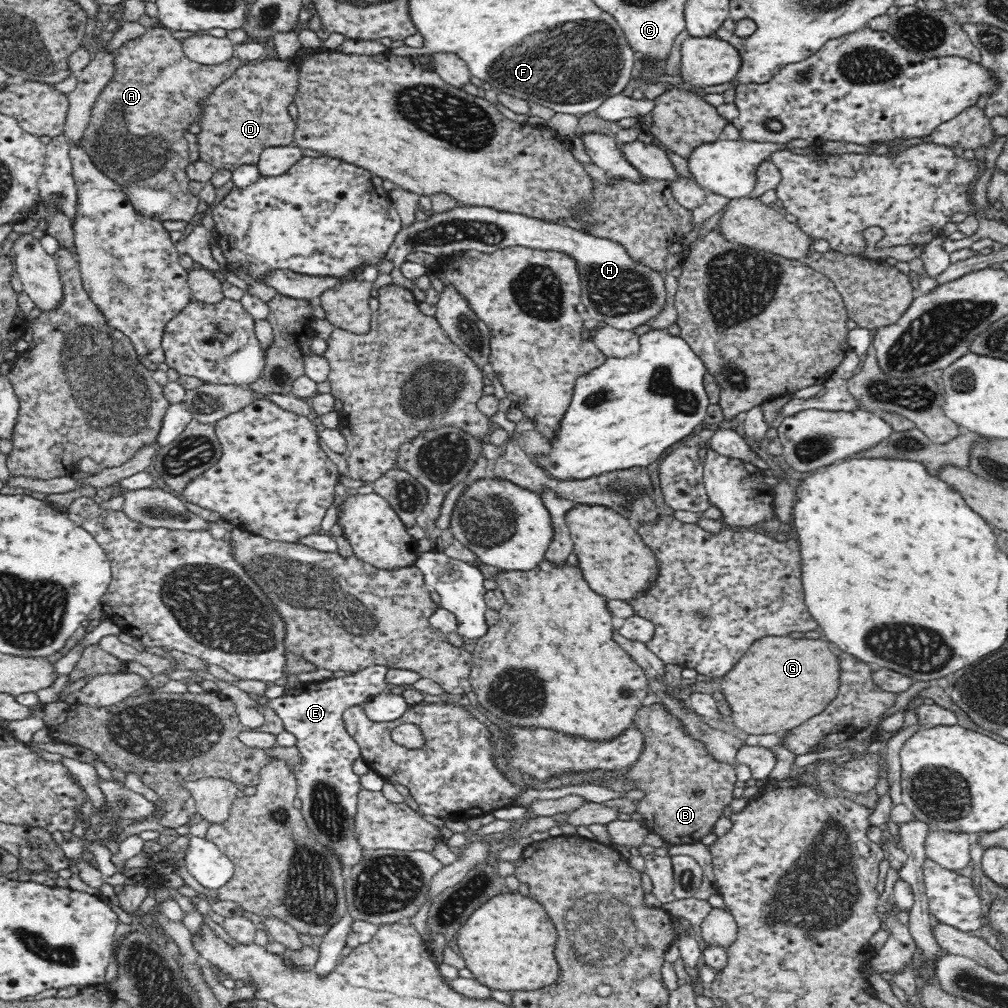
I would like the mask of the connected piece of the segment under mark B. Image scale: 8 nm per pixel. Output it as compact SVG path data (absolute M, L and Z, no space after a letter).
M656 702L651 706L642 706L633 719L636 730L640 730L643 736L643 752L639 755L636 763L622 773L625 782L632 784L632 787L625 791L640 790L643 797L632 800L635 810L642 815L642 824L651 833L658 834L662 840L670 845L694 844L702 842L703 838L710 833L714 833L717 821L724 817L724 809L728 807L736 782L736 771L731 765L722 763L708 751L704 743L692 738L682 725L680 719L667 712L666 706L662 702Z

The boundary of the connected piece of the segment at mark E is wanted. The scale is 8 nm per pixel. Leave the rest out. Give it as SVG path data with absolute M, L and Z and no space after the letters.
M384 665L369 666L343 678L298 685L283 696L270 700L269 704L281 719L285 731L297 738L296 747L304 757L302 764L293 766L303 818L316 840L337 854L345 872L362 858L364 850L354 837L356 796L362 786L360 777L352 771L352 763L361 757L361 749L348 734L343 713L384 694L388 684L386 673Z

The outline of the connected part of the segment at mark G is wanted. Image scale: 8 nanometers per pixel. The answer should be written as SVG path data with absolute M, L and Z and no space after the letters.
M788 635L772 636L772 638L764 637L754 642L754 644L744 653L744 656L740 658L740 662L738 662L736 666L732 666L732 668L724 674L724 677L718 681L722 687L722 695L725 697L726 702L729 702L731 709L730 716L737 728L749 735L780 734L801 726L815 715L820 715L822 710L825 710L826 706L828 706L830 702L834 701L839 690L838 657L836 657L836 654L832 654L832 652L830 652L828 642L824 642L824 640L808 640L806 637L794 639L788 637Z

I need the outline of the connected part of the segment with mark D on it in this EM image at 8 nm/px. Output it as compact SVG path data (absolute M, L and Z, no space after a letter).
M273 58L240 65L212 94L200 100L202 118L194 143L199 159L214 169L233 171L237 165L257 163L265 147L292 145L296 123L288 113L288 104L296 92L298 65L293 60Z

